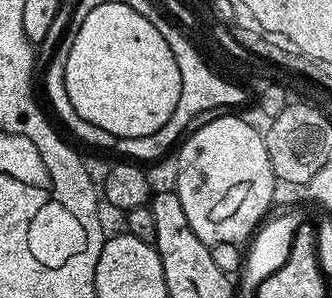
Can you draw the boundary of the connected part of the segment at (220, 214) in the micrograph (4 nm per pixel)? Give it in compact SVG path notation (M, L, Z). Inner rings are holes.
M222 113L214 118L218 117L204 124L199 131L191 130L177 148L176 190L188 216L188 225L192 225L192 233L196 233L200 241L208 245L242 245L258 231L267 218L266 210L272 207L274 170L261 130L237 119L234 113Z

